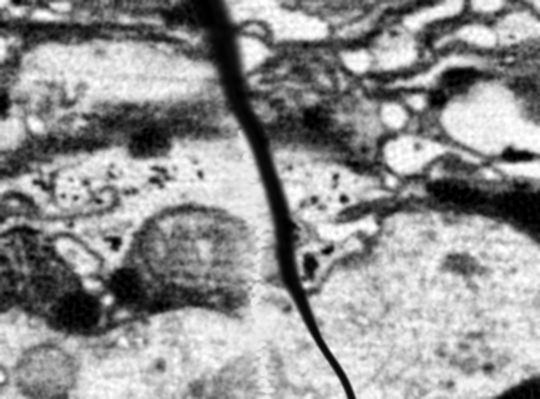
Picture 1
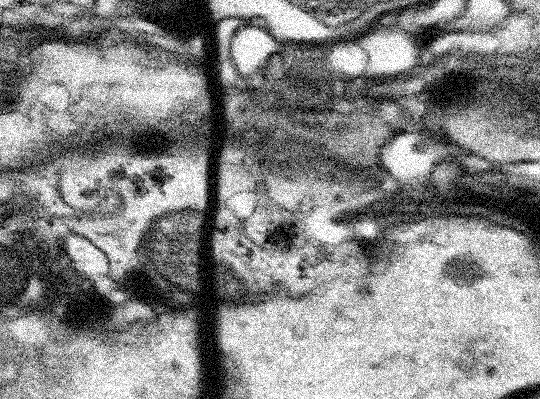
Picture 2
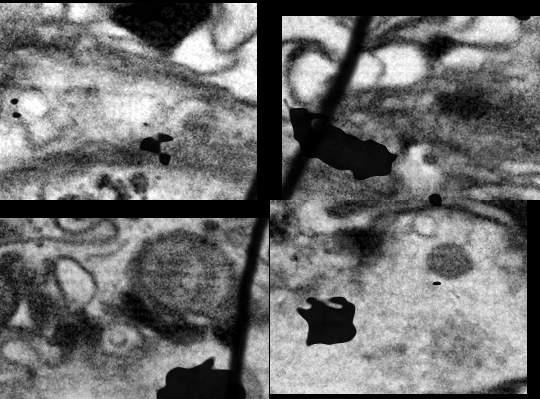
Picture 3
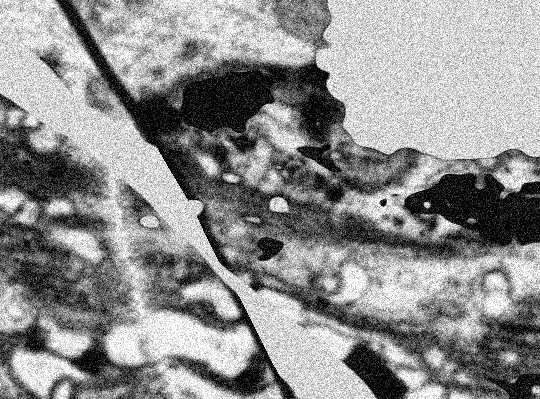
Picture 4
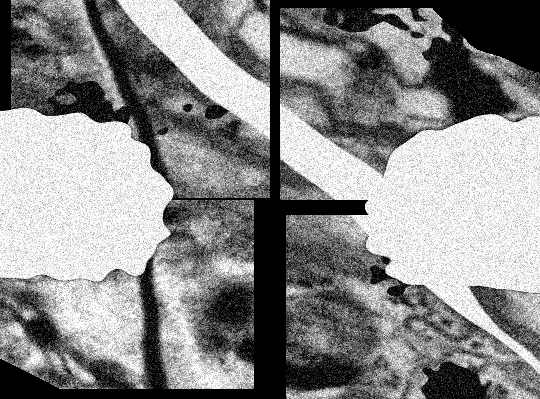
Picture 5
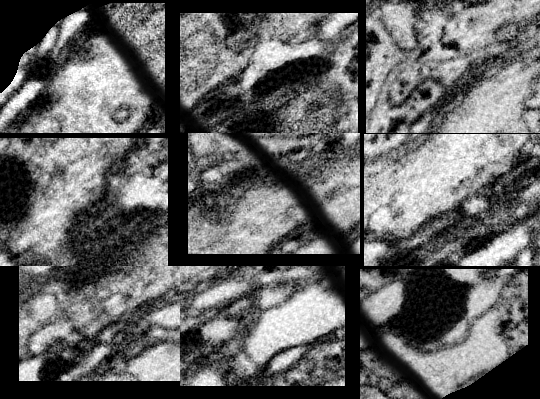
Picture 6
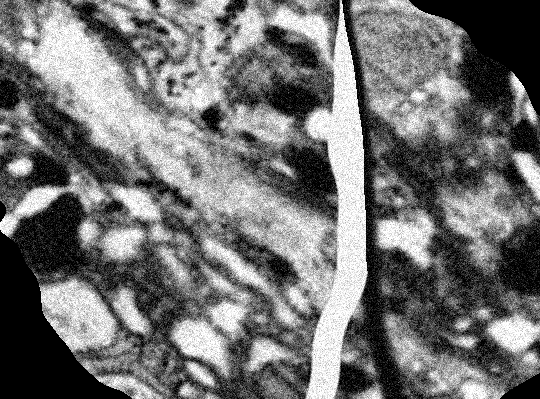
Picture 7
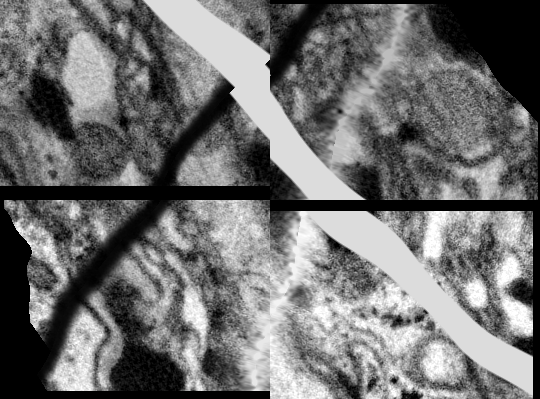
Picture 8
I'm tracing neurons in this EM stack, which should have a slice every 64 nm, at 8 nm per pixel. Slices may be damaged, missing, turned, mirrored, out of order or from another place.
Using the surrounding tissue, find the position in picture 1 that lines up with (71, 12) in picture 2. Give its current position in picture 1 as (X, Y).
(67, 11)

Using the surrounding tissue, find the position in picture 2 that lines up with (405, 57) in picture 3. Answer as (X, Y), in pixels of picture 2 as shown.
(389, 46)

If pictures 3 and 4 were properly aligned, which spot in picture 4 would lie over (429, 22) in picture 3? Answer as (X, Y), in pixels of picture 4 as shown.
(92, 383)

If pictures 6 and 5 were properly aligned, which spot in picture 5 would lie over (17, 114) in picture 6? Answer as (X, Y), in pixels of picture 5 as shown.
(7, 288)

